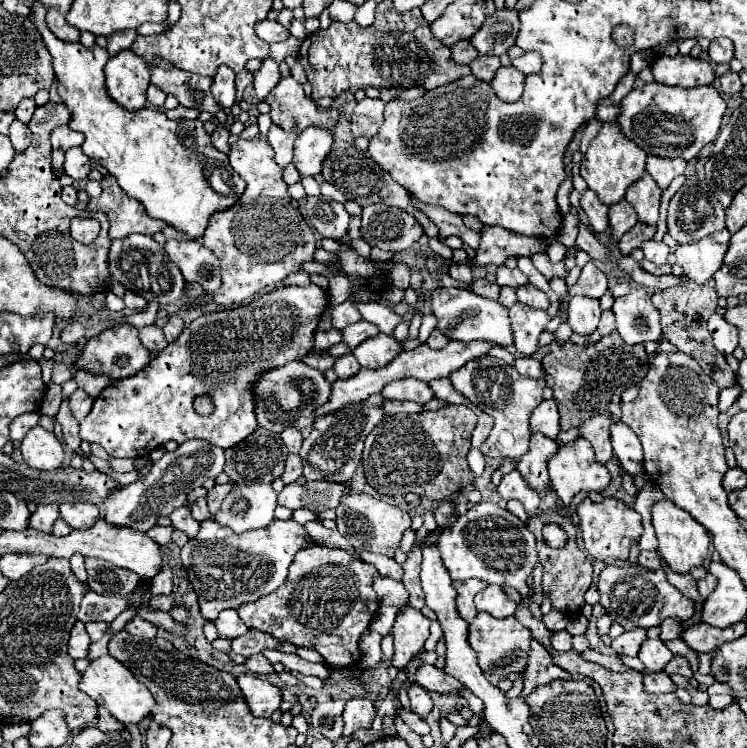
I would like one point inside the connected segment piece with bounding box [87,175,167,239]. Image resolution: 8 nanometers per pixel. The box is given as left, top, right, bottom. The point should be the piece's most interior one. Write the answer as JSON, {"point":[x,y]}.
{"point":[125,215]}

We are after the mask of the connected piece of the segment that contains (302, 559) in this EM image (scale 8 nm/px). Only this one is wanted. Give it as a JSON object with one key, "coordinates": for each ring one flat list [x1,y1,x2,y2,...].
{"coordinates":[[311,545,311,547,307,547,307,549,301,549,301,551,295,555,295,561,293,561,291,567,289,567,287,581,285,581,277,591,273,591,271,595,261,597,261,599,257,599,255,603,241,605,241,607,239,607,239,617,241,617,243,623,247,623,251,629,257,629,257,631,269,633,271,637,273,637,273,635,283,635,285,639,281,639,281,641,287,641,287,639,289,639,289,643,293,643,293,645,297,645,297,647,315,649,315,651,325,659,325,663,327,663,329,667,333,667,333,669,347,669,347,667,353,667,353,665,359,661,359,637,361,637,361,633,369,627,369,623,371,623,375,611,379,609,377,595,375,595,375,591,373,591,373,587,371,587,371,585,373,585,373,579,375,579,377,575,379,575,379,573,377,573,375,565,371,565,371,563,363,563,363,561,355,559,351,553,347,553,347,551,343,551,343,549,333,549,333,547,323,547,323,545]]}

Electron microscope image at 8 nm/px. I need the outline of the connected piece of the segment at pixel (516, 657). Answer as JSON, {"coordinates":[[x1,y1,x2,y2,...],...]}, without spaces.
{"coordinates":[[477,613,469,625,469,643,477,653,477,663,485,673,521,673,527,665,531,631,523,627,515,617,495,619,487,613]]}

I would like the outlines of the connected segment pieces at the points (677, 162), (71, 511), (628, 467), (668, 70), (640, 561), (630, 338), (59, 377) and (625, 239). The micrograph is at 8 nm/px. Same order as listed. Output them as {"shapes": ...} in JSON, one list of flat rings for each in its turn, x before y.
{"shapes":[[[649,157,647,159,647,173,657,181,661,189,667,189,677,175,683,175,687,161,685,159,661,159]],[[63,503,61,517,73,527,73,529,89,529,99,519,101,511,93,503]],[[623,421,613,423,613,427,611,427,611,443,613,443,613,453,619,457,621,467,629,475,637,475,637,473,643,471,641,441]],[[689,55,657,57,651,65,651,71,657,83,679,85,685,89,699,87,699,85,713,85,717,79,713,65,701,59,693,59]],[[641,551,637,557,637,565,647,567,647,569,661,569,661,559,657,551]],[[633,287,629,295,615,299,611,311,617,319,617,331,627,345,661,339,659,311,643,287]],[[63,363,56,364,53,369,52,382,58,385,73,378,71,369]],[[637,223,631,231,627,231,623,237,621,237,621,241,619,241,619,251,623,253,623,255,629,255,635,247,639,247,645,239,653,239,653,235,655,235,655,231,657,231,657,227,647,227,645,223]]]}

